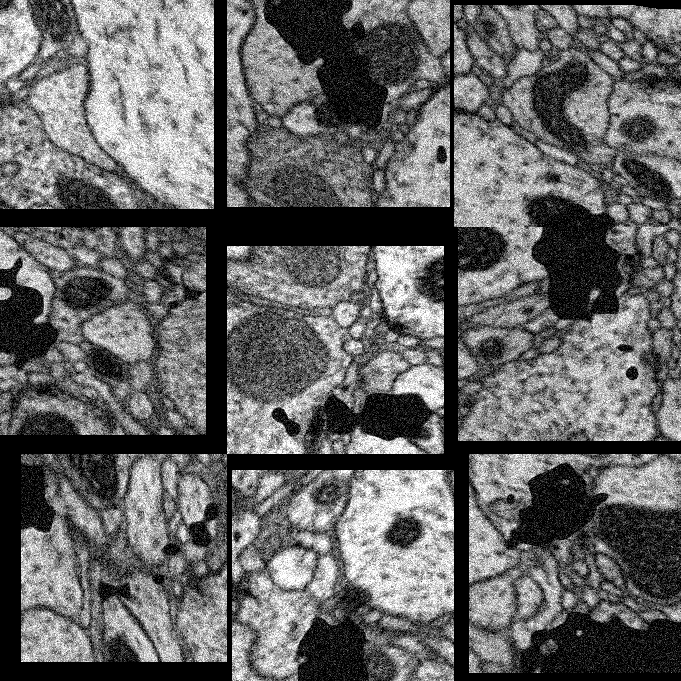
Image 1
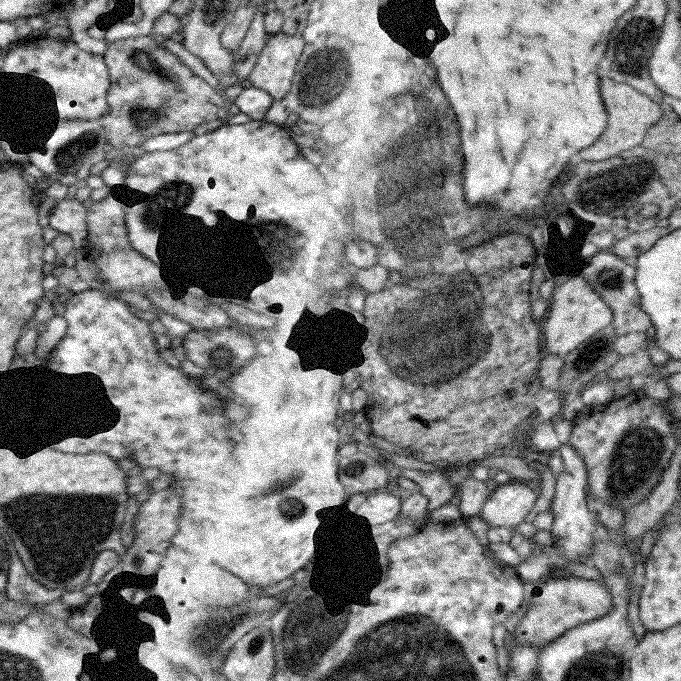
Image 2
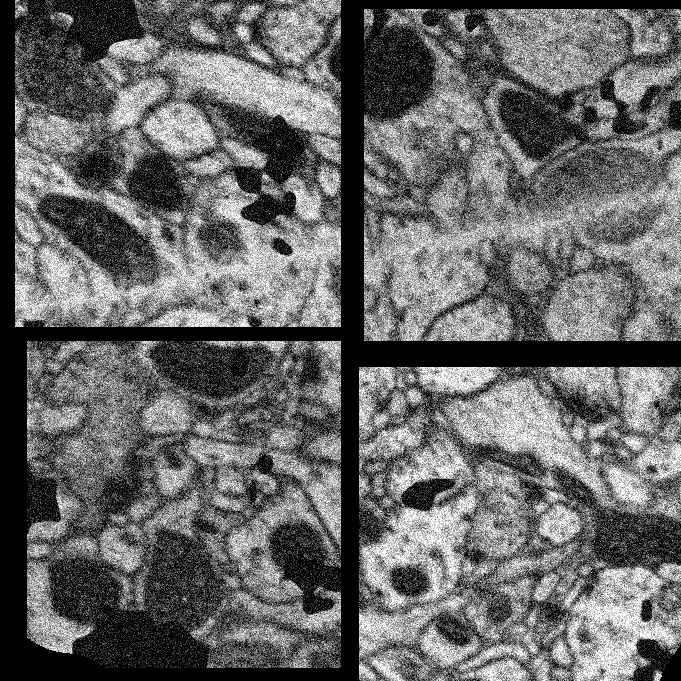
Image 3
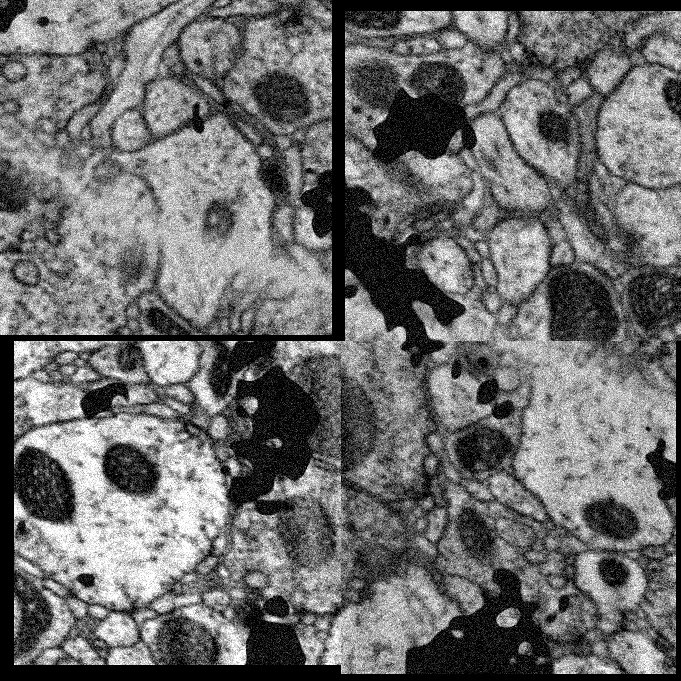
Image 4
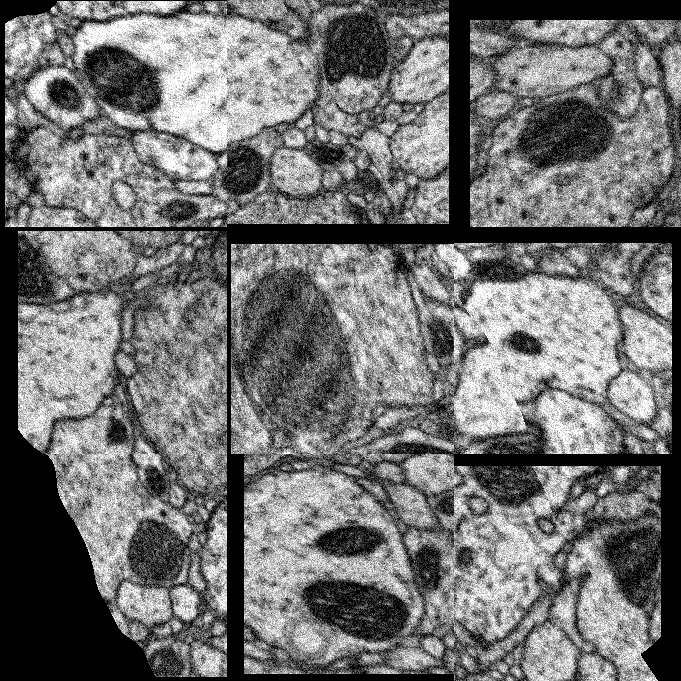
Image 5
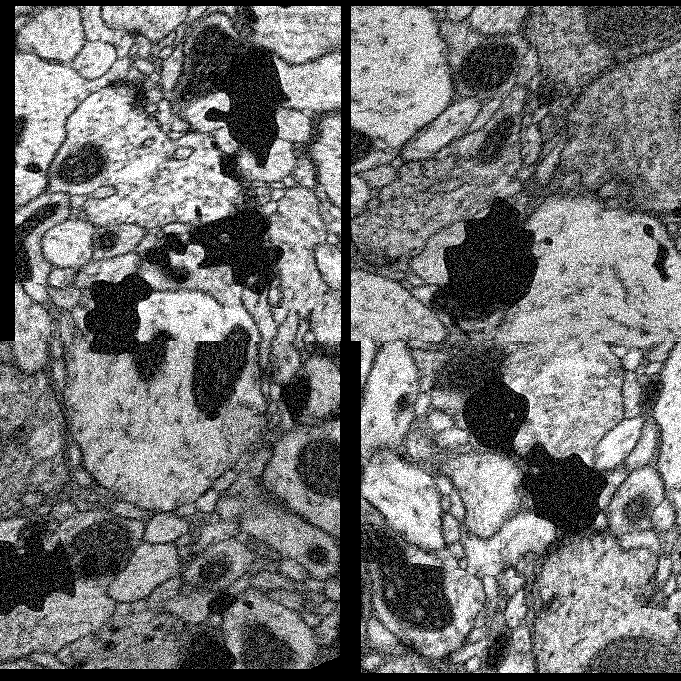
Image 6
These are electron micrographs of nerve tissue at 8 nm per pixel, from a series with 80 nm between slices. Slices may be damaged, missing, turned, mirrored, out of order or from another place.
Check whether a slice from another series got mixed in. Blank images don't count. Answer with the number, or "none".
3

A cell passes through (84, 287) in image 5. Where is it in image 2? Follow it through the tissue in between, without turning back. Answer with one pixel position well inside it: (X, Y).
(630, 110)

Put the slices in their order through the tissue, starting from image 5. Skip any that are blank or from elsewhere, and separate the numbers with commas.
5, 6, 4, 1, 2

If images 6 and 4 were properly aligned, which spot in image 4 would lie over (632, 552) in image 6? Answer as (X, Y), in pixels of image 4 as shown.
(268, 301)

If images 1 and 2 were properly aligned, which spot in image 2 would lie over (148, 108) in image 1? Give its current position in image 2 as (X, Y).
(528, 83)

